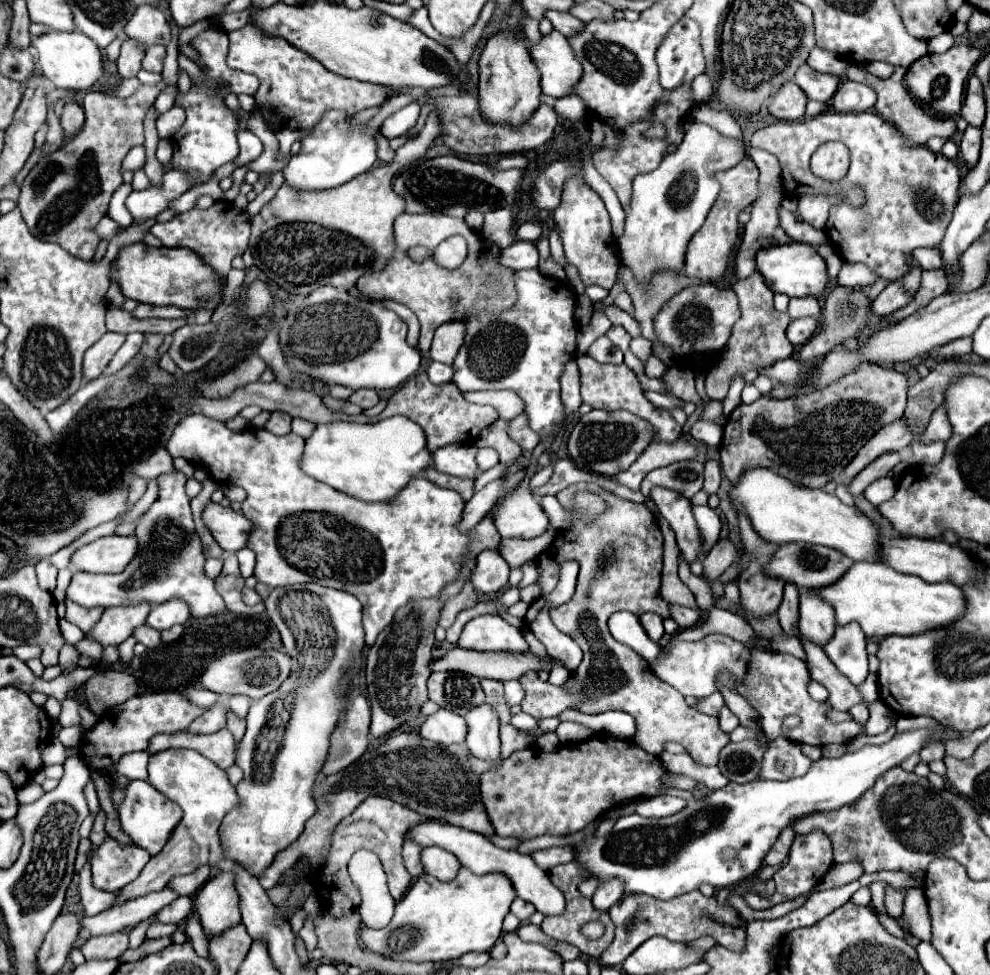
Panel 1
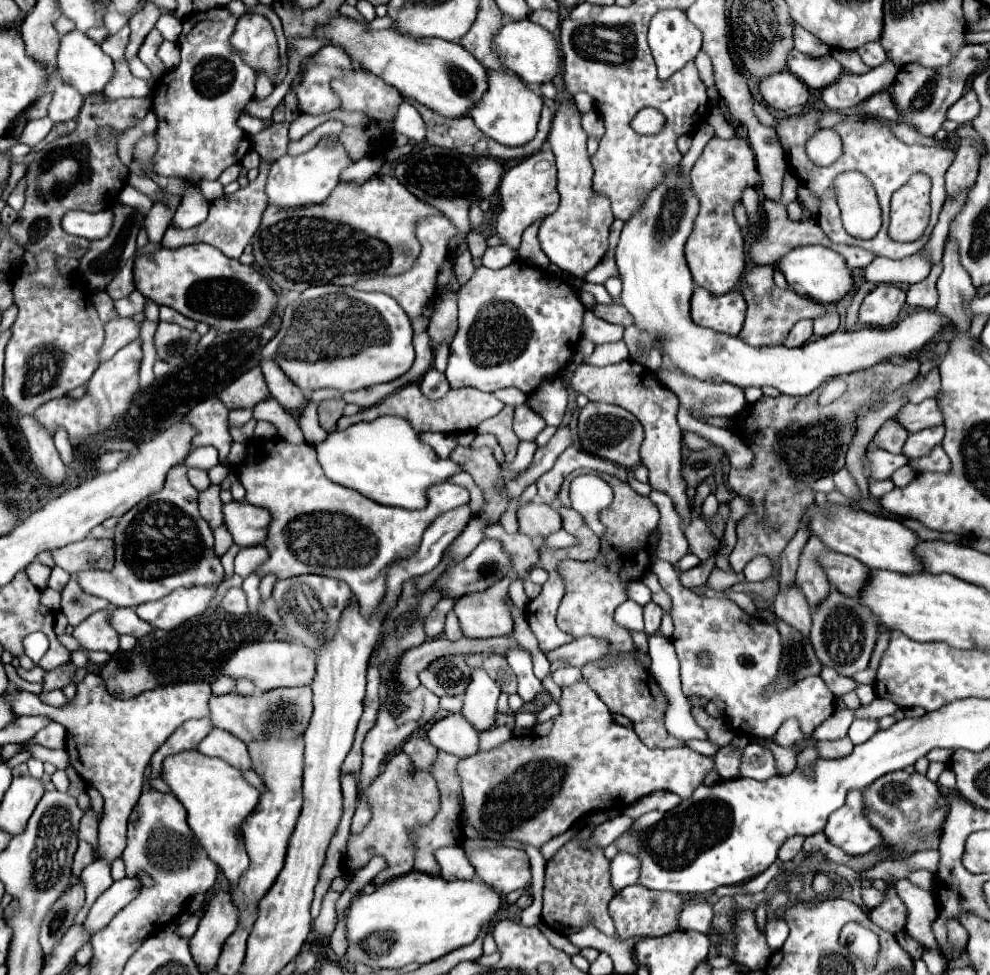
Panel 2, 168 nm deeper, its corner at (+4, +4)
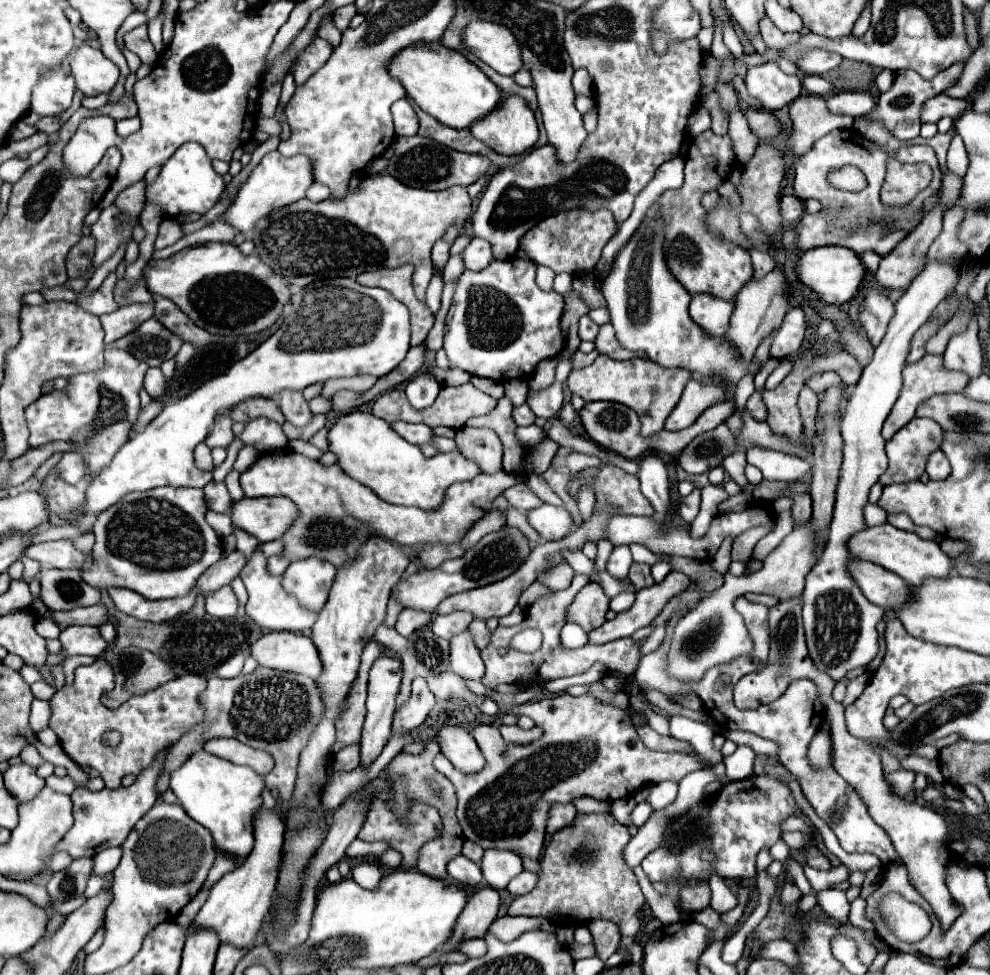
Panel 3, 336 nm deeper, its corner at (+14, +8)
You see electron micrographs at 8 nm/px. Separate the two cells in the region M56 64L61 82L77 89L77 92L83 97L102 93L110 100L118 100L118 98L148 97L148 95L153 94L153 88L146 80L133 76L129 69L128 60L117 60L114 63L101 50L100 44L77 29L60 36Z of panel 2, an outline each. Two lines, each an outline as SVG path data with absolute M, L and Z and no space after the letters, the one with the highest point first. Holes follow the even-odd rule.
M77 29L60 36L56 64L61 82L77 89L83 97L103 93L114 72L114 61L101 50L100 44Z
M117 60L114 63L113 75L102 94L110 100L131 97L142 98L153 94L153 88L146 80L133 76L129 69L128 60Z

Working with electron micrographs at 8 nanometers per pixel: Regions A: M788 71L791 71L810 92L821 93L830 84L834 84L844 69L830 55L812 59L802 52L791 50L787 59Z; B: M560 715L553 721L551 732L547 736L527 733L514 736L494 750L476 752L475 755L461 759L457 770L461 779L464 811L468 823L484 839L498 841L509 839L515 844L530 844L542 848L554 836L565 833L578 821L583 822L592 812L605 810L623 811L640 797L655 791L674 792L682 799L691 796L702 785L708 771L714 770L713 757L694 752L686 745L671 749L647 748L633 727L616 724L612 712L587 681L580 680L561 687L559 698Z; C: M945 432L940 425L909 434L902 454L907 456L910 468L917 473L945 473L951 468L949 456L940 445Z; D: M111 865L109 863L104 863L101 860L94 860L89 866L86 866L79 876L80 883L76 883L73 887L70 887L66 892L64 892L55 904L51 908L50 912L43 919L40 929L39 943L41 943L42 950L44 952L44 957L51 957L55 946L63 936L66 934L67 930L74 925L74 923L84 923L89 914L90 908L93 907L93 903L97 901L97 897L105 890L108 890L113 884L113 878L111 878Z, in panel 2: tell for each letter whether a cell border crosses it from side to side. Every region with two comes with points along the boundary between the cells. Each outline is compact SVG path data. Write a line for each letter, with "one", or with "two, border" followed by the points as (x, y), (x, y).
A: one
B: one
C: two, border (939, 445), (935, 444), (925, 454), (908, 459)
D: two, border (80, 883), (84, 891), (84, 902), (74, 917), (74, 922)

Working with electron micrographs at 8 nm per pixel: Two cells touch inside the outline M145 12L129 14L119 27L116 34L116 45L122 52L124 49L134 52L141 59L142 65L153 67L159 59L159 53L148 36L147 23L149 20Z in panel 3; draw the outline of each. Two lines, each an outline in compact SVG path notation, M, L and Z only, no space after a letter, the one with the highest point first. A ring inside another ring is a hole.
M136 11L133 12L133 14L129 14L129 16L125 18L116 34L116 45L119 47L121 52L125 49L124 35L142 24L147 24L149 20L146 16L145 12Z
M142 24L124 35L125 49L134 52L141 59L142 65L153 67L159 59L159 53L148 36L147 24Z

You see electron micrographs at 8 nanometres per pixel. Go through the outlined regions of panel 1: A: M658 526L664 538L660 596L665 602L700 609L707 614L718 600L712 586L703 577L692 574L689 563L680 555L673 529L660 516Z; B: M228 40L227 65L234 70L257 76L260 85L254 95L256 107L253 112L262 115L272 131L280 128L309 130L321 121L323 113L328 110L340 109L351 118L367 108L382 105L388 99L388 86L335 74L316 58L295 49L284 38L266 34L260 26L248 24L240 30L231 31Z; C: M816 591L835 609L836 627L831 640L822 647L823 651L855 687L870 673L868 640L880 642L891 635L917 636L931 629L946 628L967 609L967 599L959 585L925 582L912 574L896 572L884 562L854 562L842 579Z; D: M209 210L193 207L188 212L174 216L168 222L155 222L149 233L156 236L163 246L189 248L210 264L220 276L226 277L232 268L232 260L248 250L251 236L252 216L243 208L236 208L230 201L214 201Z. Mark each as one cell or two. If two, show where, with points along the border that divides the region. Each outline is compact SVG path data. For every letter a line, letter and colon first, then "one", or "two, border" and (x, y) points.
A: two, border (680, 555), (677, 558), (678, 577), (694, 595), (698, 608)
B: one
C: two, border (836, 625), (854, 621), (868, 639)
D: one

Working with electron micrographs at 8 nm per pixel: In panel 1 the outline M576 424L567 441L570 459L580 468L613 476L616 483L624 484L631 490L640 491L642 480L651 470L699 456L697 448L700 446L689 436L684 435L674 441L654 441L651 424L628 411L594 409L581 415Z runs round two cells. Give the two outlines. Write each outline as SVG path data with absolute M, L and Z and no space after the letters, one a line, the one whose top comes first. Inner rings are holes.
M594 409L576 424L567 441L570 459L580 468L608 477L628 470L654 439L651 424L628 411Z
M684 435L674 441L652 441L628 470L614 475L616 483L624 484L631 490L640 491L642 480L655 468L662 468L683 460L696 459L700 446Z

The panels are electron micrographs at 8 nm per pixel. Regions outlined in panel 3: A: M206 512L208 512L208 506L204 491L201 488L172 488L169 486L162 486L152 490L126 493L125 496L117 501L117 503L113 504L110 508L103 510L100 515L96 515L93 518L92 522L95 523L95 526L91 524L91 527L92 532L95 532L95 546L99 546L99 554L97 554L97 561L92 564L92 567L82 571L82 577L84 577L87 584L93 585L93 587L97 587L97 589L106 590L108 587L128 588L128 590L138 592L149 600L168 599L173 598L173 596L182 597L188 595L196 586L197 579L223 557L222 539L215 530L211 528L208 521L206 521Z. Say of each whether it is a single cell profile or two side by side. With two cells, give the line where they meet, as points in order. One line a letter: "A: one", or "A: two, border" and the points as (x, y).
A: one

